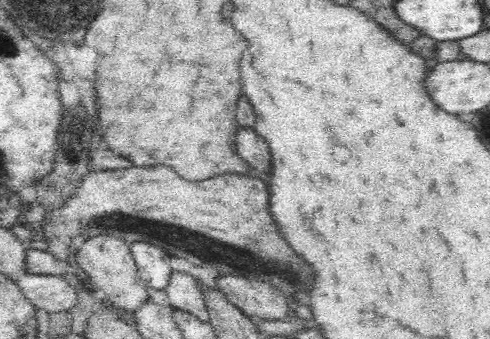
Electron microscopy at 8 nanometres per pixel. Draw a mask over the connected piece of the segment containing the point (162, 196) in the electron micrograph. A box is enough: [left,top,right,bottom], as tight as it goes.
[41,165,316,301]

